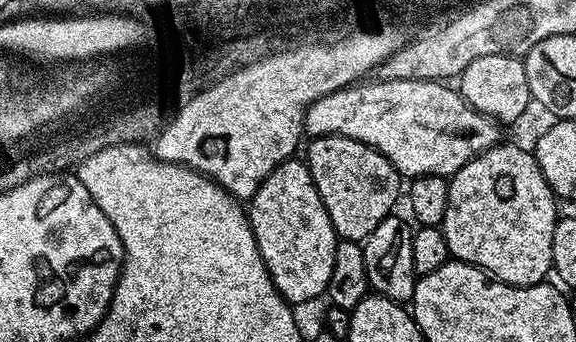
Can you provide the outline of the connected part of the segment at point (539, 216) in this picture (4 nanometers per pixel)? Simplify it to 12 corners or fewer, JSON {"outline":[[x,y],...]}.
{"outline":[[507,143],[448,181],[448,252],[507,285],[553,272],[558,198]]}

